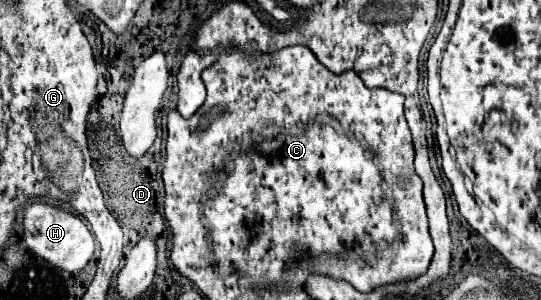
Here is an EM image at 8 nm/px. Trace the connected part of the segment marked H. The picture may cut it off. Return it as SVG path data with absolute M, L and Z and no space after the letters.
M43 202L27 204L23 218L23 240L33 254L71 274L85 270L95 252L95 240L79 216Z

